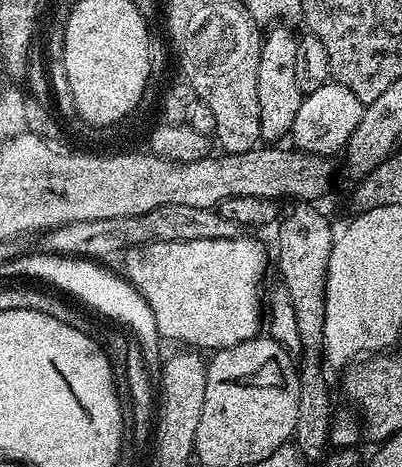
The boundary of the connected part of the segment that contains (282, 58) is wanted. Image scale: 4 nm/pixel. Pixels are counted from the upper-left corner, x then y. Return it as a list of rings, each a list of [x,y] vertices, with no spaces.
[[[282,23],[275,24],[265,30],[260,47],[260,71],[256,71],[256,95],[260,95],[260,131],[262,141],[266,143],[278,143],[281,137],[291,136],[296,123],[296,111],[300,111],[304,94],[300,86],[296,84],[296,47],[298,37]]]

